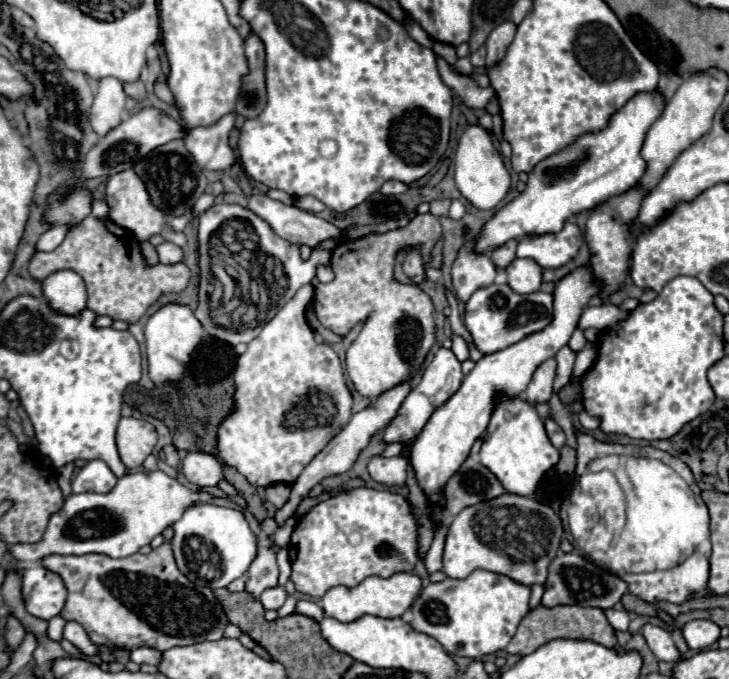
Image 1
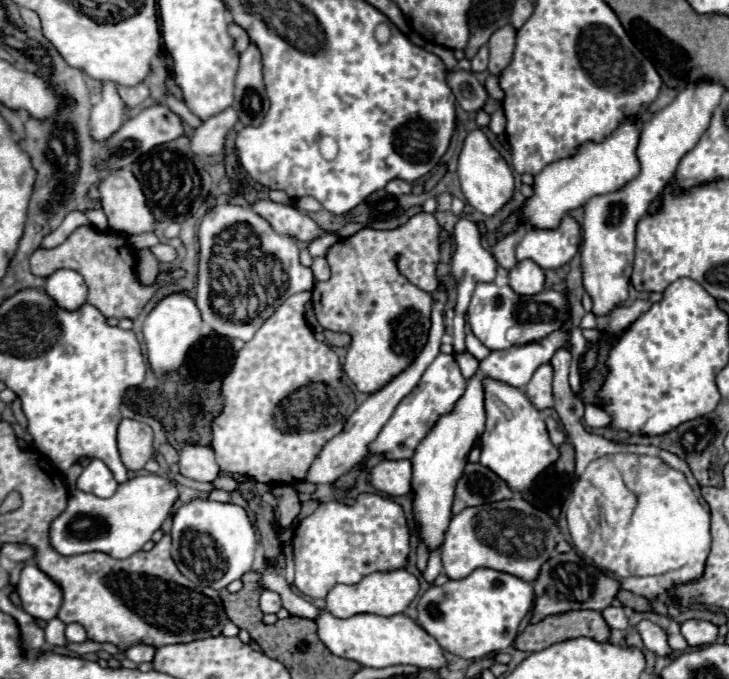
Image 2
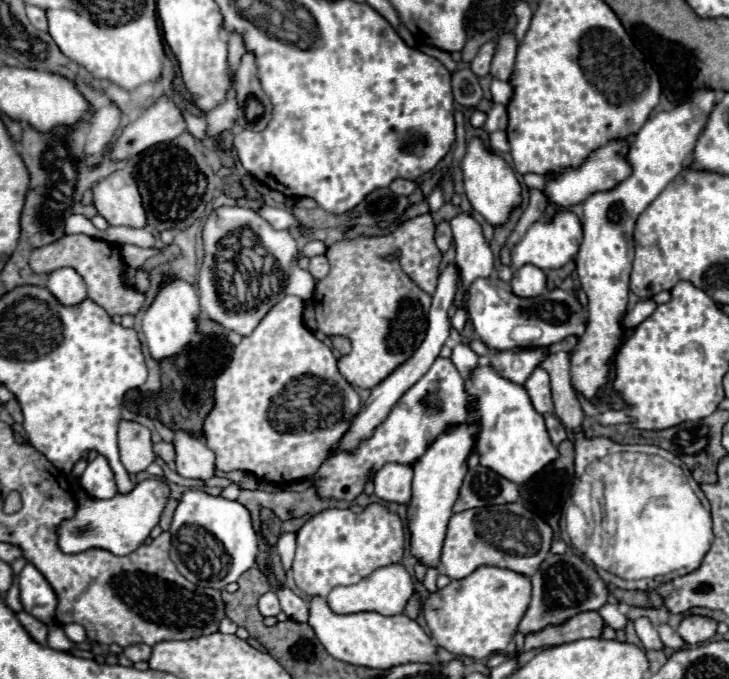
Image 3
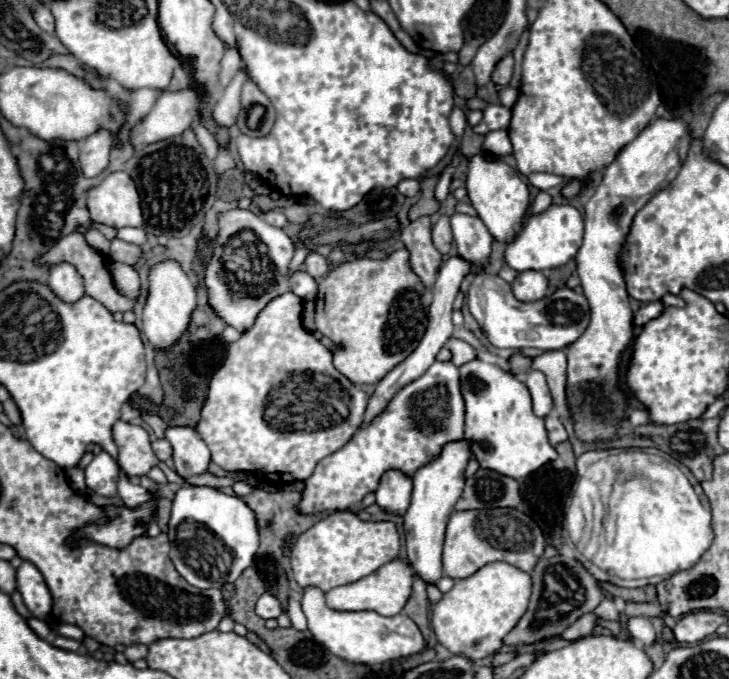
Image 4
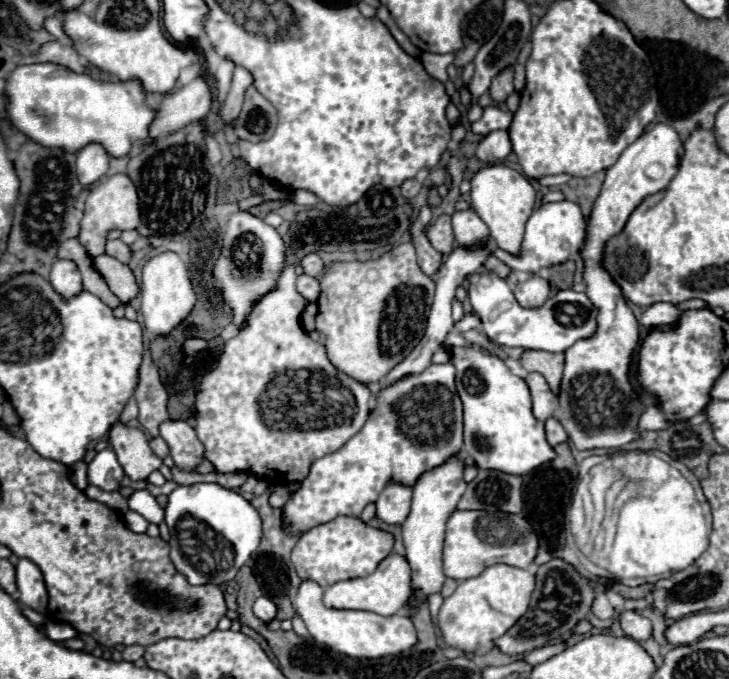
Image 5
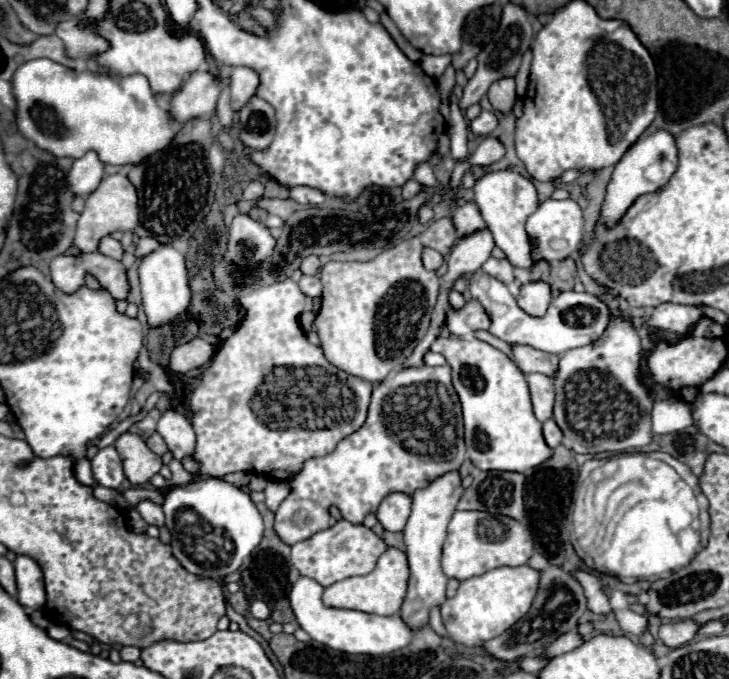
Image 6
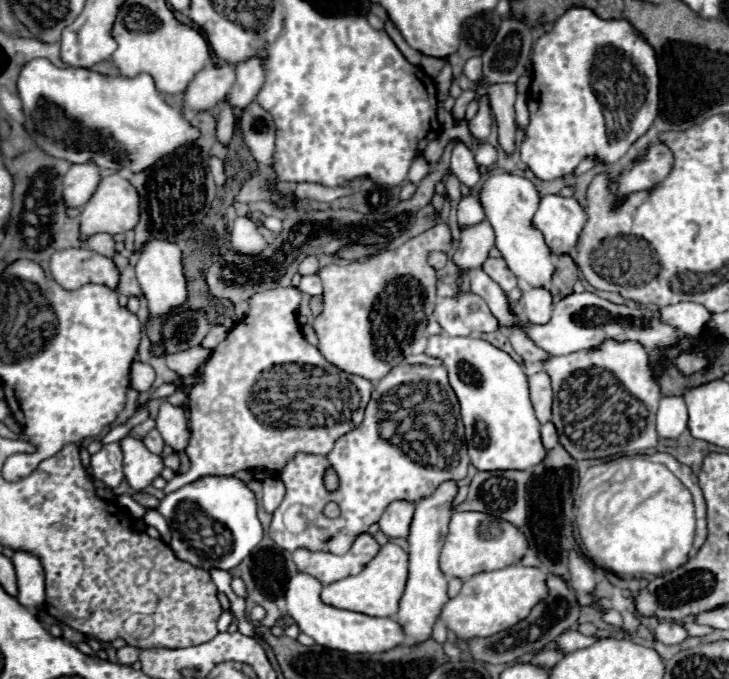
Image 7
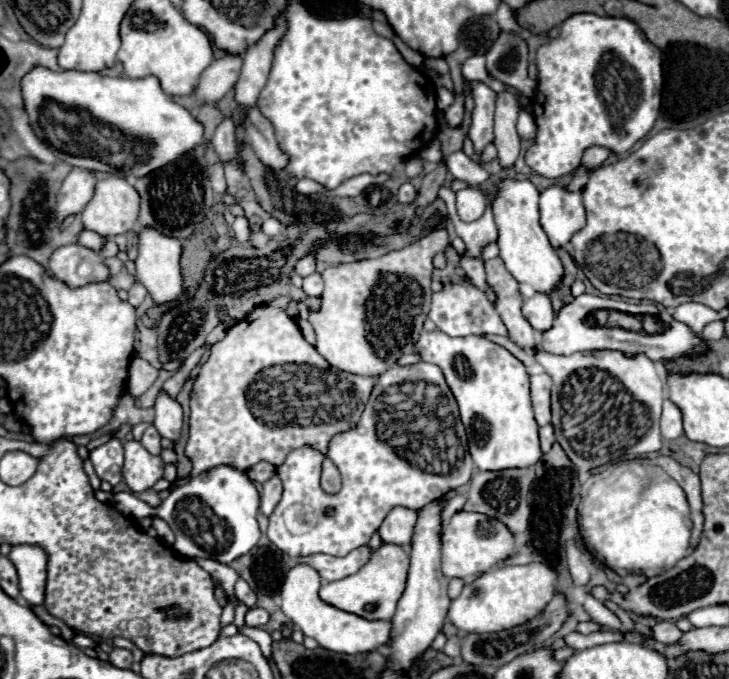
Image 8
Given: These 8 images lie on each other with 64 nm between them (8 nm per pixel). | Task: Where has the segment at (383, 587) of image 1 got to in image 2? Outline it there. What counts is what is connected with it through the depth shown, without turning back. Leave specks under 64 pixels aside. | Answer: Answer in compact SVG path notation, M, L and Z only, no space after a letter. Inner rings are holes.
M404 568L392 570L392 572L374 572L374 574L368 574L366 578L362 578L354 586L336 584L326 596L326 610L336 618L350 618L350 616L356 616L362 612L394 616L394 614L402 614L408 608L408 604L416 598L418 588L420 588L418 578L410 572L406 572Z

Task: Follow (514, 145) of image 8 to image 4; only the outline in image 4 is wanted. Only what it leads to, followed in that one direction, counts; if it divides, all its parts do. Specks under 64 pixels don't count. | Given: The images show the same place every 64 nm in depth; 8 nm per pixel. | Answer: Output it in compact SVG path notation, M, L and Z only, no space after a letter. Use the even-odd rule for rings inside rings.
M508 54L508 56L504 56L504 60L500 60L500 64L496 64L496 68L492 72L492 82L508 84L512 78L512 68L514 68L514 58L512 58L512 54Z

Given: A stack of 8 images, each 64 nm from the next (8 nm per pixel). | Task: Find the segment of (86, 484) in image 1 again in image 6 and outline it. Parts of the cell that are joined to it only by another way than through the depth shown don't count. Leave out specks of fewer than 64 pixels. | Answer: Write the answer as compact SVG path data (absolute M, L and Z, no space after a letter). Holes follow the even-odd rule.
M114 446L102 448L92 458L92 476L100 486L106 486L106 488L118 488L122 484L124 470Z

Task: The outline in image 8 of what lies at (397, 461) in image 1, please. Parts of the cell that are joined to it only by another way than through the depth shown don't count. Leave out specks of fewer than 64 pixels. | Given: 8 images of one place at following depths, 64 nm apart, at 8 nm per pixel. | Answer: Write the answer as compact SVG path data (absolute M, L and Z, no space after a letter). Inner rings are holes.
M396 506L396 508L392 508L392 512L388 512L388 516L384 518L384 524L378 528L378 532L384 542L402 546L402 544L410 544L414 524L416 524L416 512L410 508Z

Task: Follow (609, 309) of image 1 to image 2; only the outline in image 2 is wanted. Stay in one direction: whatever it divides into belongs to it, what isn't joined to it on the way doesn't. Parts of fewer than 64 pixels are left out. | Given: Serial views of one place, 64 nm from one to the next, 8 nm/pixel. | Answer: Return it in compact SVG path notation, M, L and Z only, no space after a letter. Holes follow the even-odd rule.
M636 300L632 306L618 306L612 308L612 312L604 314L604 316L596 316L594 312L586 312L580 328L598 328L600 332L608 332L608 334L620 334L624 332L642 312L646 312L650 308L648 300Z

